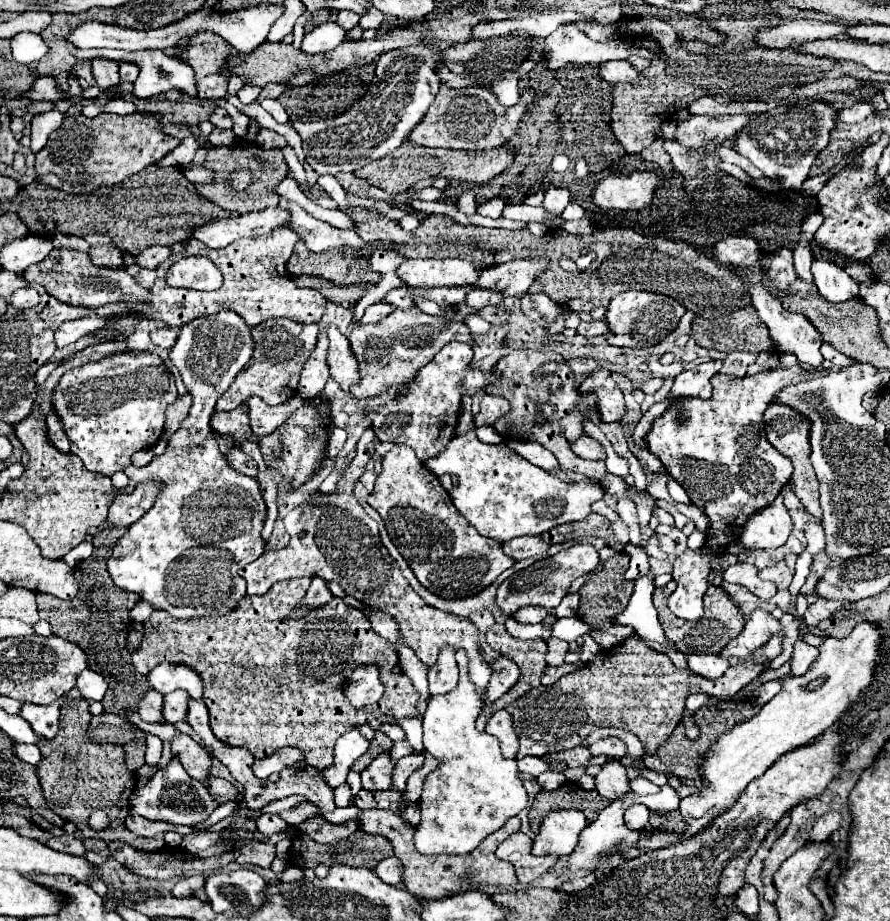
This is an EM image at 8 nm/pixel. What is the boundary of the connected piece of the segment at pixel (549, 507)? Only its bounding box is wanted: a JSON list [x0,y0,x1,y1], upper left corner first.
[425,430,605,542]

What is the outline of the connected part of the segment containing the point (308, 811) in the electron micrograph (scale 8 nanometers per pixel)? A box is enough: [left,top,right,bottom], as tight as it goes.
[279,802,319,826]

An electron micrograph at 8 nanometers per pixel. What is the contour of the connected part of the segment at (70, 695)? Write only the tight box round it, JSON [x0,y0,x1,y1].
[21,688,83,740]

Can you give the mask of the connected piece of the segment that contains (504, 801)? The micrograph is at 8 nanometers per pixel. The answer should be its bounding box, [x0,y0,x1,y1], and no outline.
[413,650,527,854]

